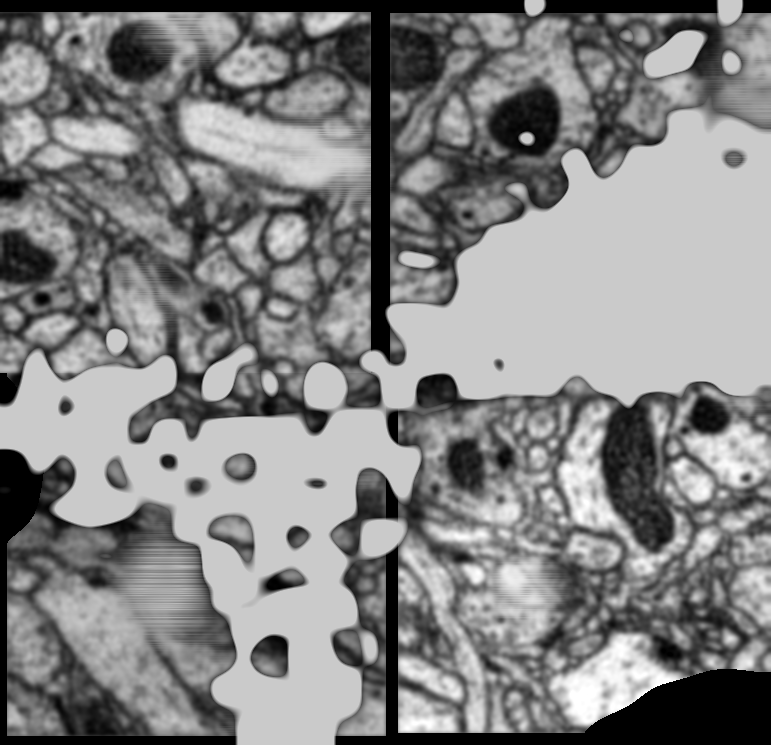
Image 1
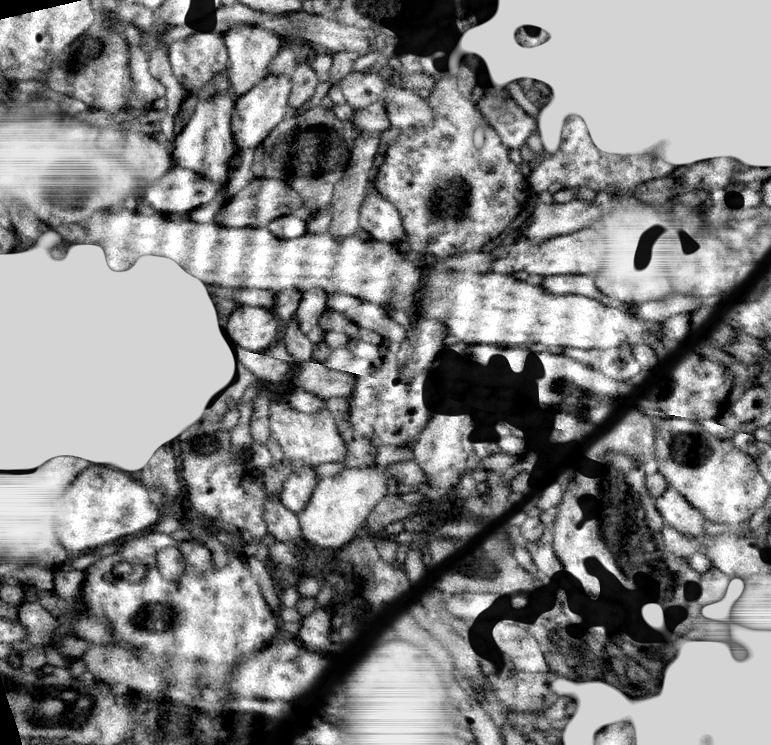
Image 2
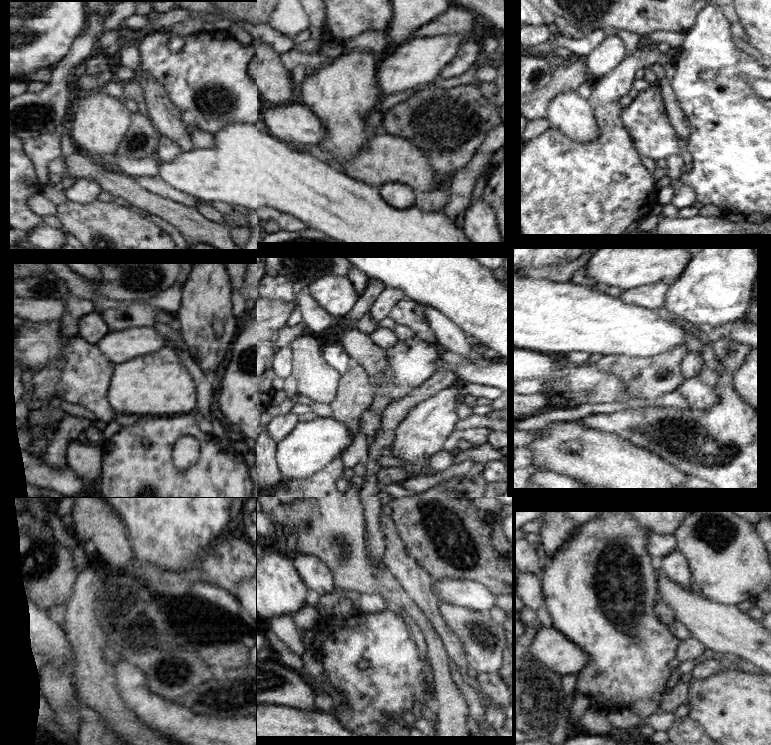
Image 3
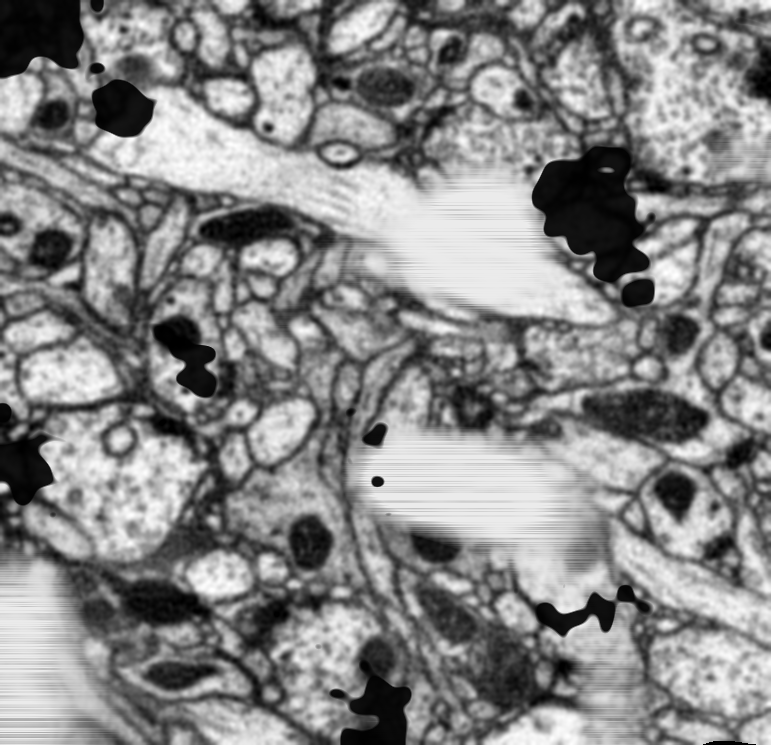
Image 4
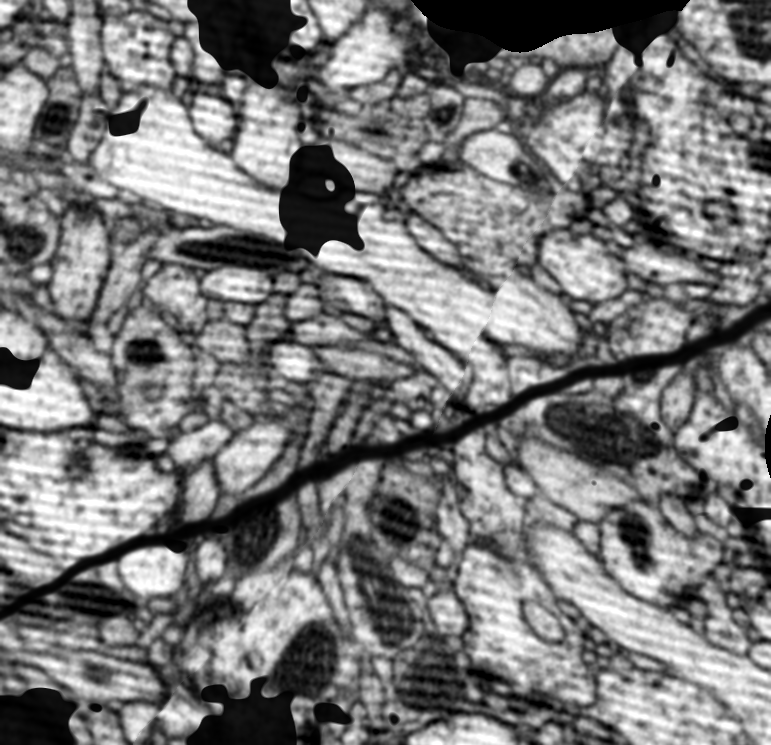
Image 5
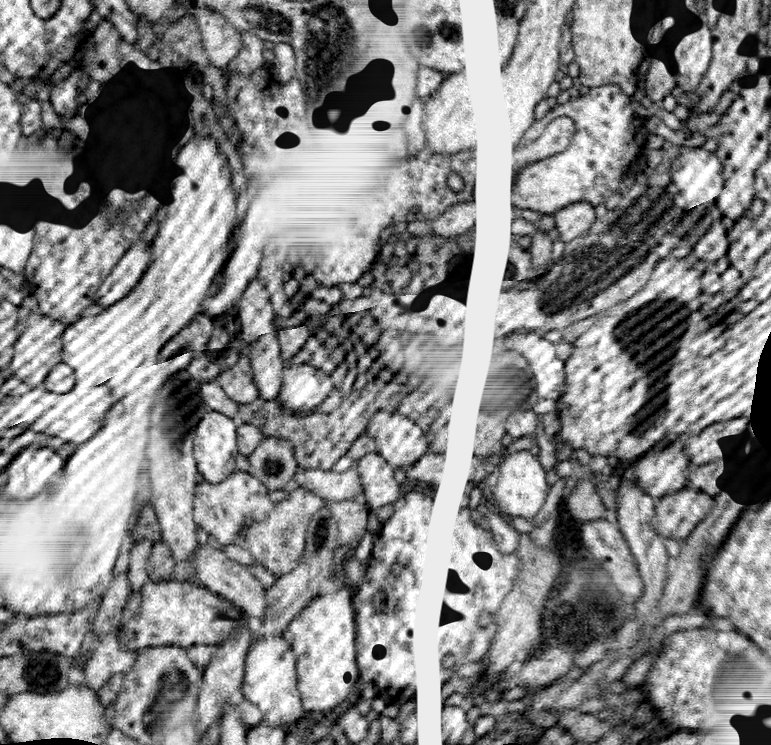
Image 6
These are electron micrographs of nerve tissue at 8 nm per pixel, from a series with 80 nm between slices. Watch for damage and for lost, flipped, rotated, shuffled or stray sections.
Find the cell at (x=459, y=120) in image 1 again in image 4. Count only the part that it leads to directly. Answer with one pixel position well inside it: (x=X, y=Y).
(x=428, y=176)

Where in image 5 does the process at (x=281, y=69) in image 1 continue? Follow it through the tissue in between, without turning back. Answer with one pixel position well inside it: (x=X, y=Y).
(x=214, y=120)

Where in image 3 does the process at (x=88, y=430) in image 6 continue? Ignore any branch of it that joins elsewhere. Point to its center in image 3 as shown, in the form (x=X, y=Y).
(x=343, y=93)

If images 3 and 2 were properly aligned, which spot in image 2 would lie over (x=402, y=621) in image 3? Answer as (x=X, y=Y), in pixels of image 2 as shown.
(x=423, y=641)

